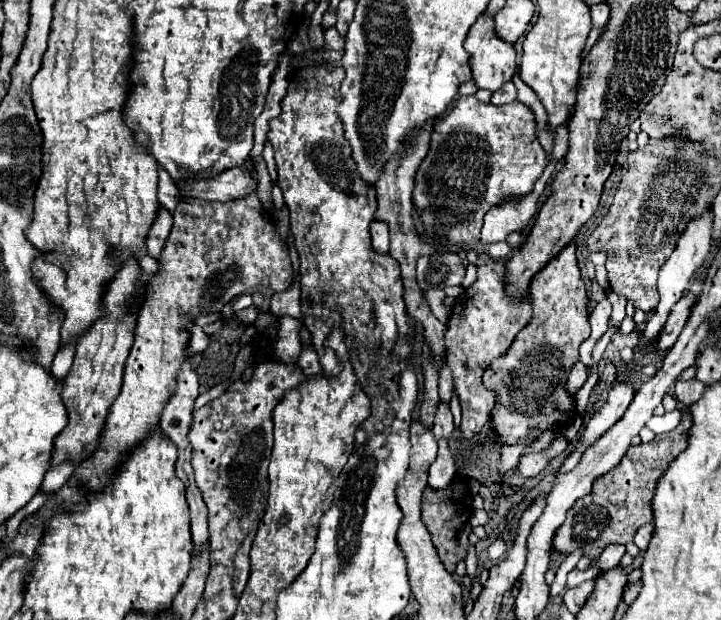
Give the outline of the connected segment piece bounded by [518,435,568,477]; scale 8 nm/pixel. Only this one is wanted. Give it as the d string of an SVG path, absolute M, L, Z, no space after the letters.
M560 435L547 449L540 451L540 455L522 455L518 463L522 477L536 477L558 453L566 449L566 445L568 445L566 437Z

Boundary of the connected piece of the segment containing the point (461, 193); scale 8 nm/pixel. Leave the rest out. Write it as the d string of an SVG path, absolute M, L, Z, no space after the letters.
M460 97L452 111L434 125L434 133L430 139L430 149L416 173L416 187L412 201L422 213L424 227L428 235L436 237L446 245L468 247L480 241L480 227L484 213L496 205L506 195L526 195L534 189L534 183L544 173L550 161L562 161L568 153L568 121L556 127L552 153L546 153L536 137L536 121L534 113L528 105L514 101L508 105L492 105L480 103L476 97Z

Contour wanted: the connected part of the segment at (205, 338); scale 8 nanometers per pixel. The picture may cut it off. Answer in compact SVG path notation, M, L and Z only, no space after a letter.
M198 325L192 327L192 345L188 345L188 357L194 353L202 353L210 341L210 335L206 335L202 327L198 327Z

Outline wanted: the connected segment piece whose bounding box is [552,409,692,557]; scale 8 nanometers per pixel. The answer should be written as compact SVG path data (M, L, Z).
M682 409L682 419L674 431L654 437L650 443L632 445L614 469L610 469L594 481L592 493L578 499L568 509L566 521L554 533L552 549L564 555L580 549L588 557L598 557L610 543L630 543L636 531L652 521L650 501L656 481L670 465L670 461L674 461L676 455L680 455L686 449L686 431L690 429L690 425L690 413L688 409Z

